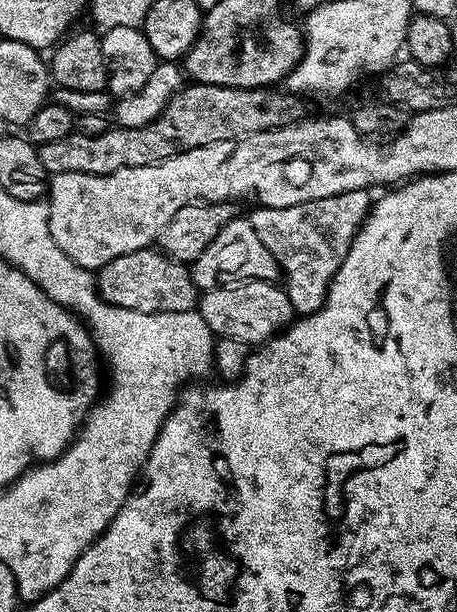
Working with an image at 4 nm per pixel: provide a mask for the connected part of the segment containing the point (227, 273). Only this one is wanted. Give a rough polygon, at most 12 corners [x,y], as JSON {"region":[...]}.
{"region":[[241,215],[191,262],[193,282],[276,282],[275,255]]}

